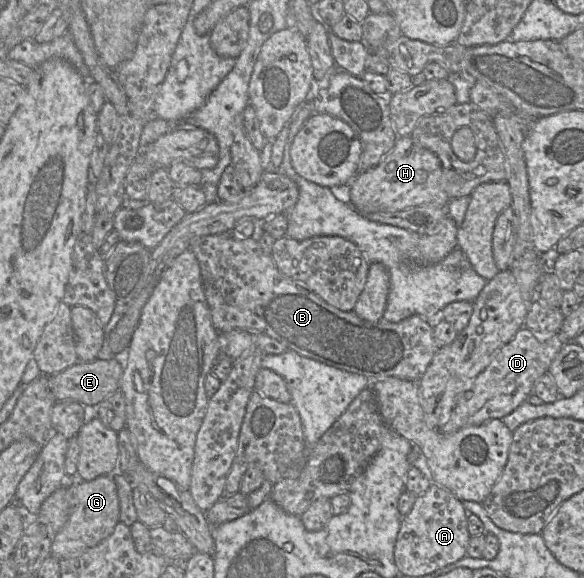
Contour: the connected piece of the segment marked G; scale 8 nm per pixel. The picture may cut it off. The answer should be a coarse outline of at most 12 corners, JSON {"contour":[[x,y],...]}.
{"contour":[[112,475],[74,485],[76,507],[51,555],[75,557],[119,522]]}

